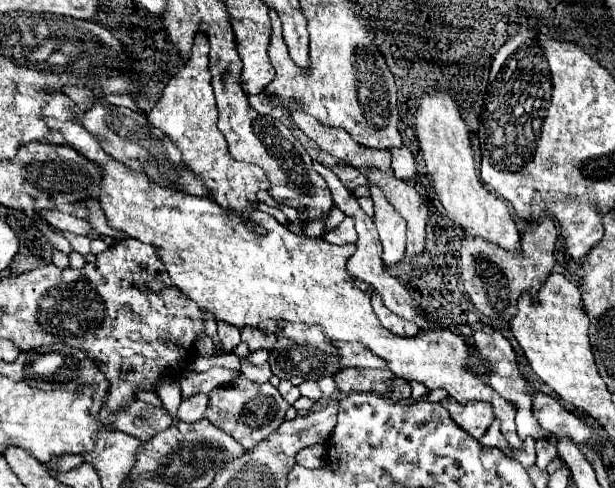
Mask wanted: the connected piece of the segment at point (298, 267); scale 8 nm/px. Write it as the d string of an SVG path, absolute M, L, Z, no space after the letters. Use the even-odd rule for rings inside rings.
M54 95L42 115L54 131L60 131L66 137L70 147L98 163L102 169L100 205L108 223L142 243L156 245L172 285L196 301L200 309L208 309L218 321L228 321L236 327L256 327L264 319L302 321L306 325L318 323L330 339L364 343L378 357L388 361L388 367L396 377L418 381L428 389L442 387L458 403L488 401L494 407L496 417L502 419L502 435L512 447L522 447L522 439L514 425L516 407L504 401L484 379L470 371L468 345L462 337L448 329L420 331L416 337L398 337L382 327L372 308L373 291L360 291L355 284L356 278L344 267L348 257L356 251L354 243L328 245L320 237L310 239L294 235L288 227L260 209L244 213L230 211L216 205L212 199L158 187L144 177L144 173L124 167L102 149L100 139L72 119L70 99L66 95ZM246 219L264 225L266 237L256 235L256 229L248 231L244 227Z

